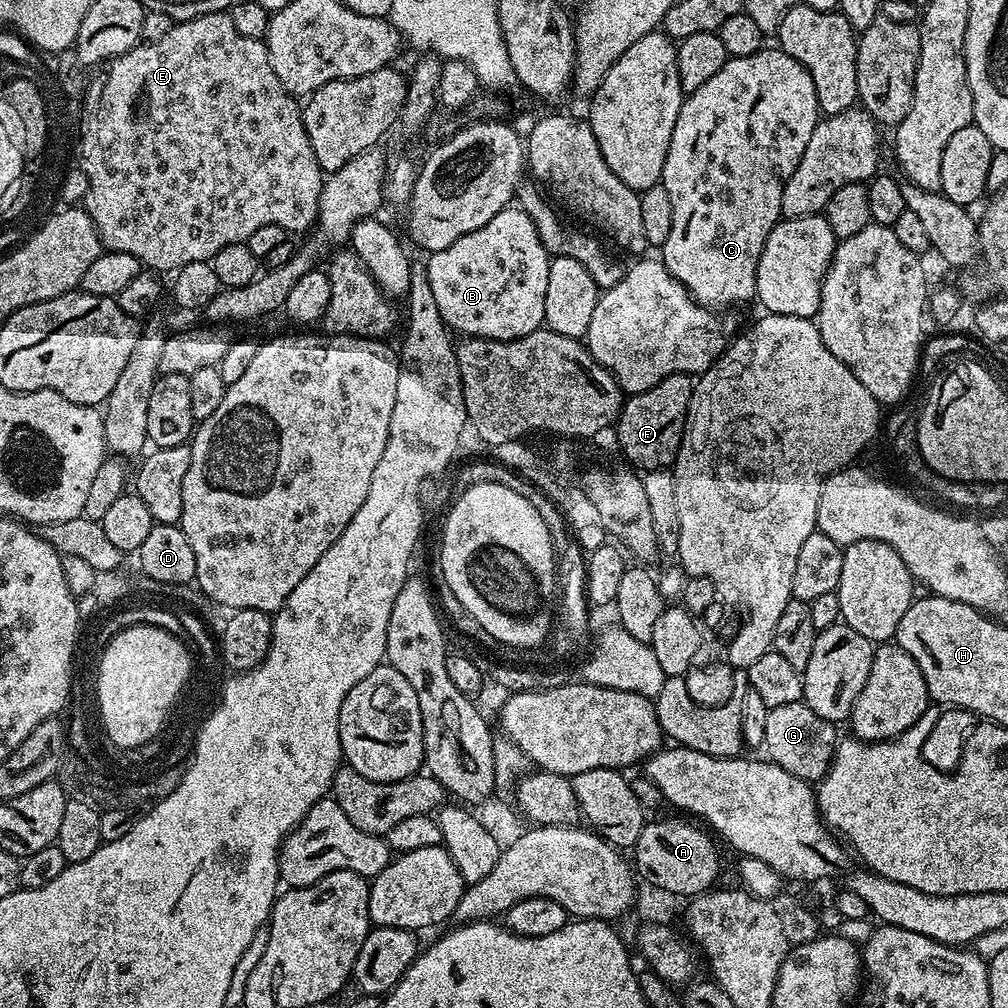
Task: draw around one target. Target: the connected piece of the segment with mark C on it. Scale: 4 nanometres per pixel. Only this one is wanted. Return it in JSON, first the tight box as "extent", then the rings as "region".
{"extent":[660,46,822,310],"region":[[[765,46],[759,52],[750,54],[746,58],[738,58],[733,56],[722,66],[722,70],[718,70],[718,74],[714,74],[714,78],[710,78],[710,82],[702,82],[702,86],[698,86],[698,90],[687,93],[684,97],[684,105],[680,108],[678,114],[678,122],[674,122],[674,134],[670,138],[670,150],[666,150],[666,162],[664,169],[660,175],[666,194],[670,194],[670,203],[674,205],[674,226],[670,226],[670,238],[666,238],[666,242],[662,245],[662,259],[666,270],[670,270],[670,274],[674,274],[674,278],[678,278],[678,282],[682,282],[685,288],[692,293],[692,297],[696,299],[696,303],[704,308],[713,310],[721,310],[720,308],[732,308],[735,304],[744,304],[747,300],[750,302],[756,300],[756,275],[758,274],[758,258],[762,258],[762,246],[766,246],[766,238],[770,234],[770,230],[774,230],[774,226],[779,224],[782,217],[782,190],[786,186],[786,182],[790,178],[790,174],[794,174],[794,170],[798,170],[798,162],[802,162],[802,153],[805,152],[807,144],[810,142],[810,134],[814,134],[814,126],[817,120],[821,119],[822,113],[818,106],[818,98],[814,94],[814,82],[810,78],[808,71],[794,58],[790,58],[790,54],[786,54],[779,47]]]}

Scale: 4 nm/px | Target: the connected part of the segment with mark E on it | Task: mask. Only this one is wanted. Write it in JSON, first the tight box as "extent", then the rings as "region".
{"extent":[78,11,326,274],"region":[[[227,11],[211,12],[210,14],[202,14],[193,19],[188,20],[188,28],[183,28],[181,23],[177,23],[171,28],[164,29],[164,32],[155,38],[149,39],[147,42],[141,42],[132,48],[126,54],[122,54],[118,59],[111,61],[108,67],[108,74],[103,82],[103,87],[97,91],[92,100],[88,102],[87,125],[84,131],[81,132],[81,138],[78,143],[80,149],[80,160],[78,166],[86,174],[88,179],[88,193],[82,205],[89,218],[96,222],[96,229],[100,235],[101,245],[109,252],[121,252],[122,254],[134,254],[134,258],[140,260],[141,265],[145,269],[151,270],[157,274],[175,273],[177,268],[190,265],[192,262],[211,261],[214,254],[218,254],[218,250],[222,250],[223,246],[245,243],[249,236],[254,234],[261,226],[278,225],[284,228],[285,233],[292,234],[292,232],[304,232],[313,227],[316,223],[316,215],[320,213],[320,195],[324,189],[324,181],[326,179],[325,173],[322,171],[320,163],[314,158],[314,150],[310,146],[310,138],[304,129],[304,114],[301,105],[298,103],[297,97],[285,90],[282,86],[274,68],[272,66],[271,58],[268,50],[265,48],[265,41],[258,38],[255,40],[252,36],[247,36],[244,32],[239,32],[236,29],[236,24],[231,20]]]}

